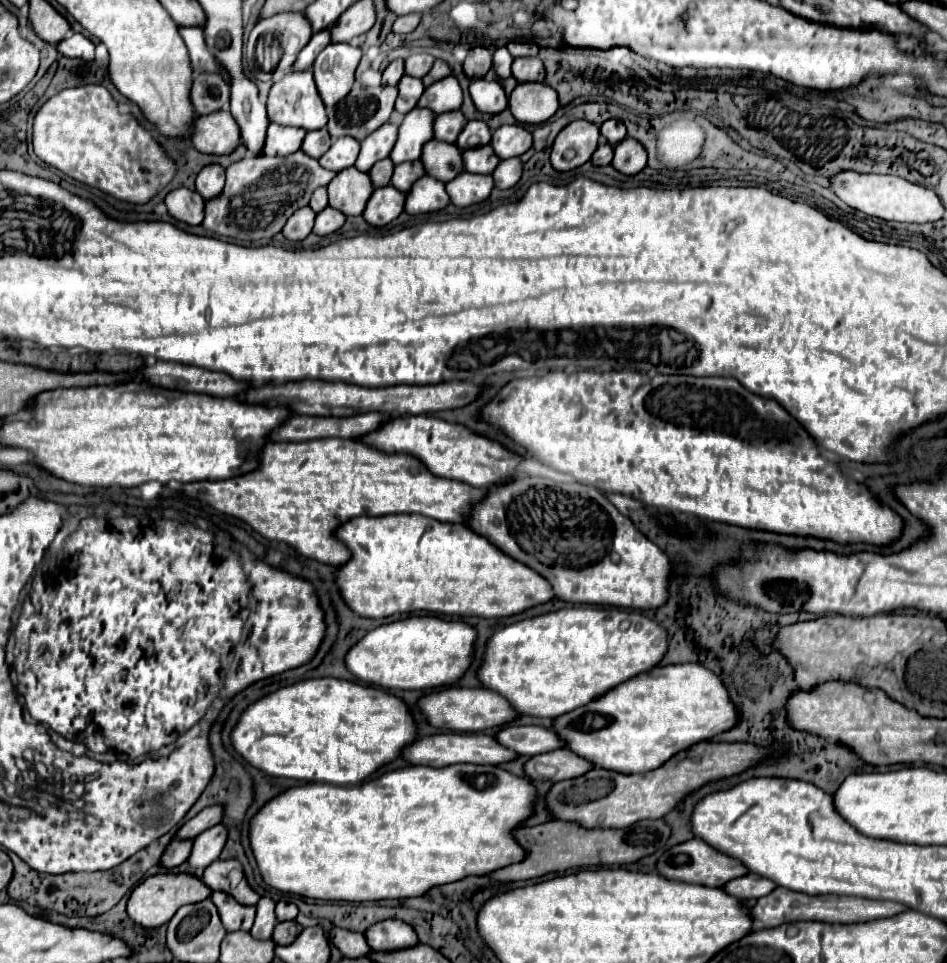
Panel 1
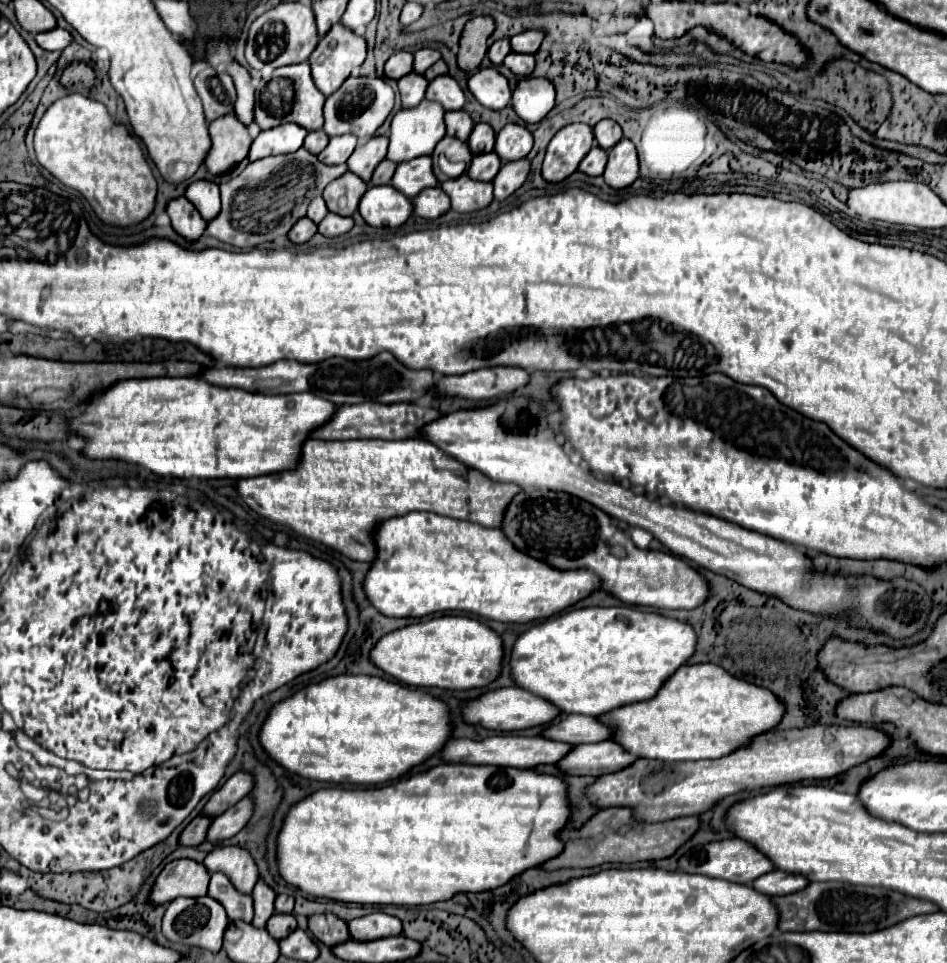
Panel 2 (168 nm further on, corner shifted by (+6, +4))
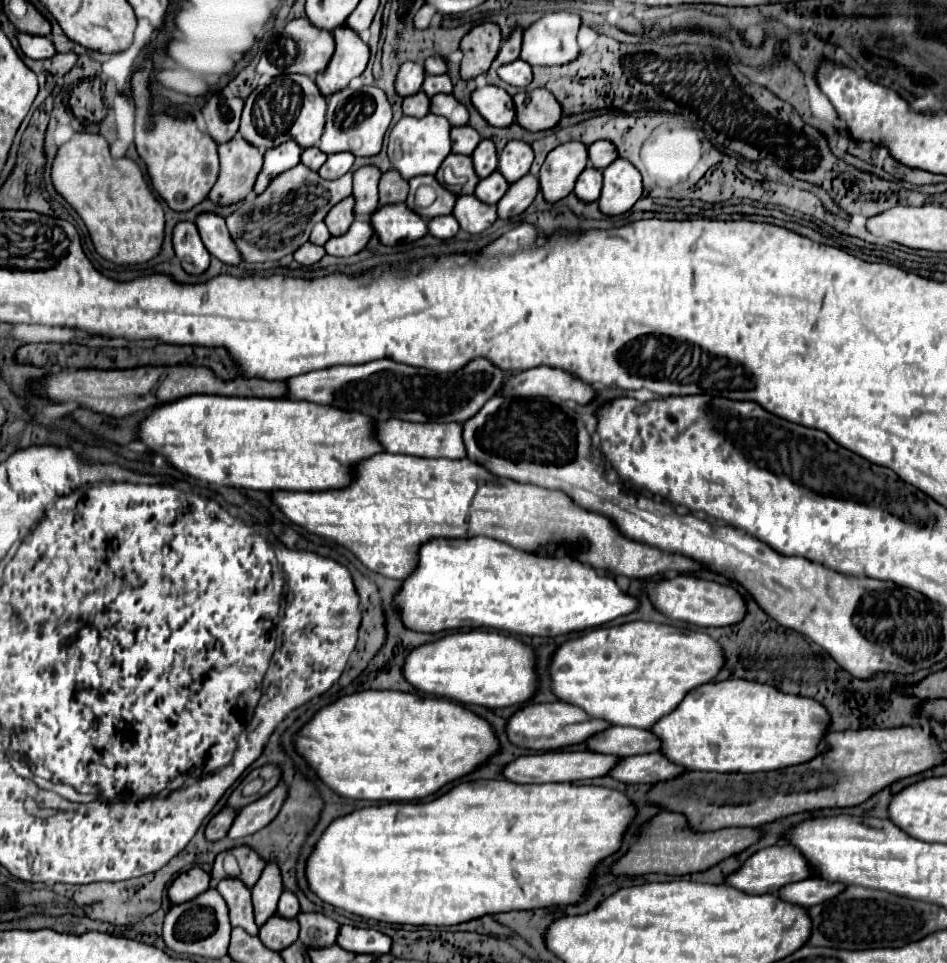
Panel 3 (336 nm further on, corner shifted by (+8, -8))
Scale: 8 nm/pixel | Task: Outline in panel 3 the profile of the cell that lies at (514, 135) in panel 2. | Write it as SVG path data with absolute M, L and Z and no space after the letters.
M512 140L506 144L506 148L500 154L498 170L512 184L518 178L522 178L524 174L528 174L532 160L534 160L534 152L532 152L530 144L520 142L520 140Z

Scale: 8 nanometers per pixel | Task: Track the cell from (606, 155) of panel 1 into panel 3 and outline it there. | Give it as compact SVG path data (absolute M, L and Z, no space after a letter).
M588 166L576 180L576 188L574 188L574 194L584 200L584 202L594 202L598 200L600 196L600 190L602 190L602 172Z

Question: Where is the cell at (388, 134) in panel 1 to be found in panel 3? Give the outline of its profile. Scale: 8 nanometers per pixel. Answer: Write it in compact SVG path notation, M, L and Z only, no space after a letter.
M362 166L354 170L354 198L356 214L372 214L378 208L378 180L382 172L378 166Z

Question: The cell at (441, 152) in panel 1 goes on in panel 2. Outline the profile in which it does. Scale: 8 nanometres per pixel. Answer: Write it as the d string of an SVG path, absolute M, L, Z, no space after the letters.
M446 136L444 140L440 140L440 144L436 146L436 150L434 150L434 154L432 154L432 160L434 160L434 176L440 180L440 182L444 182L444 180L448 180L448 176L446 174L442 174L440 172L440 168L438 168L438 156L440 154L444 154L448 160L452 160L452 162L466 162L466 164L470 164L472 162L472 158L474 158L474 154L470 152L470 148L468 148L468 144L466 142L462 142L462 140L456 140L456 138L450 138L450 136Z

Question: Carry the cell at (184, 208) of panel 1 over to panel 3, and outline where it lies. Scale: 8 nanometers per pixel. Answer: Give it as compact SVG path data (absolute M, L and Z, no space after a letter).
M178 222L172 234L174 254L180 260L182 268L190 274L200 274L210 264L210 254L200 240L200 234L194 222Z

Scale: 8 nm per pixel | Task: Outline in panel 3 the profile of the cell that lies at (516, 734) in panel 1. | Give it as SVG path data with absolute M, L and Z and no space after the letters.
M624 726L606 728L604 732L590 736L584 744L588 746L590 752L614 754L620 758L634 754L648 754L660 748L660 742L652 732L640 728L624 728Z

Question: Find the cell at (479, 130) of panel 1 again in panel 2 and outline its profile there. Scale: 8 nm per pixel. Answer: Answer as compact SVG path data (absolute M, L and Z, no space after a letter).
M476 124L472 130L472 136L468 138L468 146L472 148L472 154L492 152L494 142L496 142L496 134L490 124Z

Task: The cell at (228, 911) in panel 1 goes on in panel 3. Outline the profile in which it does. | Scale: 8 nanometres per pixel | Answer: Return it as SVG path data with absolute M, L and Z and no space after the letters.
M234 878L220 880L216 890L220 896L226 900L228 910L230 910L230 924L236 928L244 928L248 934L258 934L258 926L254 924L254 912L252 912L252 900L250 900L250 890Z

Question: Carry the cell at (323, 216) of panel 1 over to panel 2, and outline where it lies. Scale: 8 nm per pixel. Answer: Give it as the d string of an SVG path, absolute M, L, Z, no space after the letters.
M330 212L330 214L318 224L318 232L320 232L322 236L336 238L336 236L342 236L342 234L350 232L352 226L354 226L354 218L352 218L352 216L344 218L344 216L336 216L336 214Z

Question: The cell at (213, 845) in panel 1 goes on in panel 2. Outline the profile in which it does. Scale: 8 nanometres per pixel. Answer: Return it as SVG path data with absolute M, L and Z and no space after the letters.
M252 796L250 798L242 798L238 804L228 808L224 814L214 818L214 822L210 824L206 840L226 840L226 838L232 838L234 834L238 834L248 824L248 820L252 818L252 812L254 812Z

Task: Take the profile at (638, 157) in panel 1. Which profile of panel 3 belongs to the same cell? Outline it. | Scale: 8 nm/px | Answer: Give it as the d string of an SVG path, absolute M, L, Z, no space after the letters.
M616 158L604 170L604 188L598 198L600 210L610 216L624 214L634 206L634 202L640 196L642 196L640 172L628 160Z

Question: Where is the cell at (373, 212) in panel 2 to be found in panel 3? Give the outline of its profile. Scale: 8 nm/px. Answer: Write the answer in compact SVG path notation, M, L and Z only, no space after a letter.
M404 202L380 206L370 214L370 226L382 244L394 246L400 240L418 240L426 234L426 222Z

